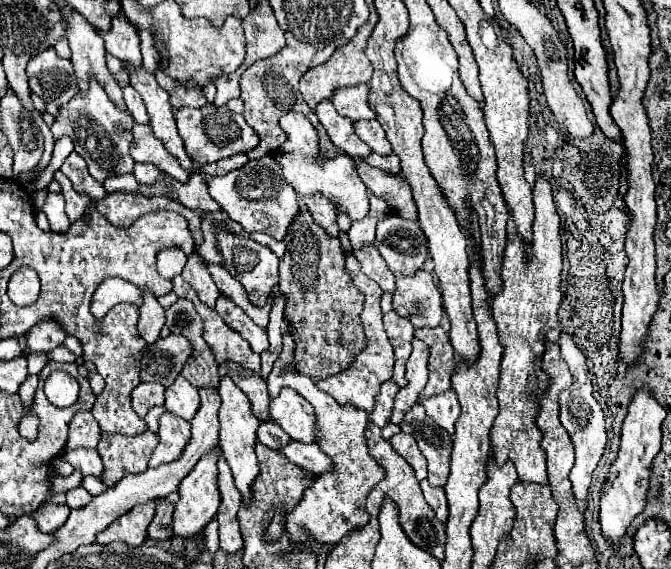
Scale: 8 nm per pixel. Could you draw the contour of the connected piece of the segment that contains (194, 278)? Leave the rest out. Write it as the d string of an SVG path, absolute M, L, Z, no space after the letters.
M193 250L193 254L189 256L189 260L187 260L181 276L197 290L199 298L203 300L203 304L207 304L211 308L215 306L215 300L219 296L219 290L217 290L211 274L207 270L205 260L197 254L197 250Z

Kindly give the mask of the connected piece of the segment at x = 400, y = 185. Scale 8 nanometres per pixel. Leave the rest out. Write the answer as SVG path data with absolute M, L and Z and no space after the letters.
M357 160L357 170L365 186L373 194L387 198L387 202L397 210L399 216L411 218L411 220L417 218L417 208L413 204L411 188L403 176L389 176L387 172L381 172L379 168L367 166L363 160Z

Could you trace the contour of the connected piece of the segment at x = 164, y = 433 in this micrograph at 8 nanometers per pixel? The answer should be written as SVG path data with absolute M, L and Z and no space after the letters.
M165 412L159 418L159 432L157 432L159 444L149 460L149 466L159 466L177 460L177 456L181 456L189 440L189 432L191 432L191 422L181 420L171 412Z

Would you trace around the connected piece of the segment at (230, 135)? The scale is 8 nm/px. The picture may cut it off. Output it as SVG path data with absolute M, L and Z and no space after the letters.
M207 104L203 108L181 108L175 114L175 120L177 120L177 130L179 130L179 136L183 138L187 154L199 166L229 158L241 152L249 152L259 144L257 134L245 122L245 118L241 114L231 112L227 106L217 108L213 104Z

